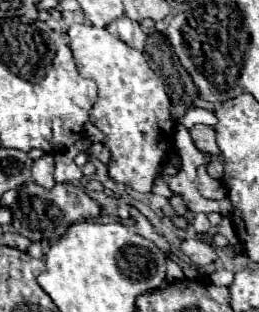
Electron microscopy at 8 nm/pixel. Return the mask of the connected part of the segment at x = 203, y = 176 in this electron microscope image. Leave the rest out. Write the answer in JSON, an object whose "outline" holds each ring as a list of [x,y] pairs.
{"outline":[[[201,165],[201,167],[197,169],[197,179],[195,179],[195,183],[197,183],[199,193],[201,193],[203,197],[207,197],[207,199],[223,199],[223,197],[227,195],[227,189],[225,189],[223,181],[217,181],[217,179],[209,177],[205,165]]]}

